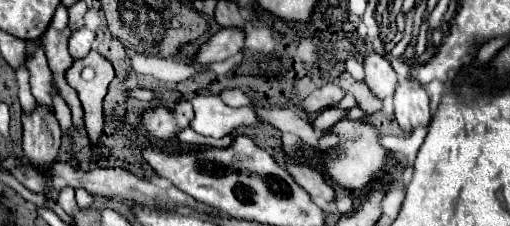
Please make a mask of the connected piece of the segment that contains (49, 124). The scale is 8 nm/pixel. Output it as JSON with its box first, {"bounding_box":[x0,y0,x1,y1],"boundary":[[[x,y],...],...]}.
{"bounding_box":[22,104,62,166],"boundary":[[[36,104],[30,114],[22,114],[22,147],[26,158],[36,166],[50,166],[58,154],[62,130],[54,112]]]}

